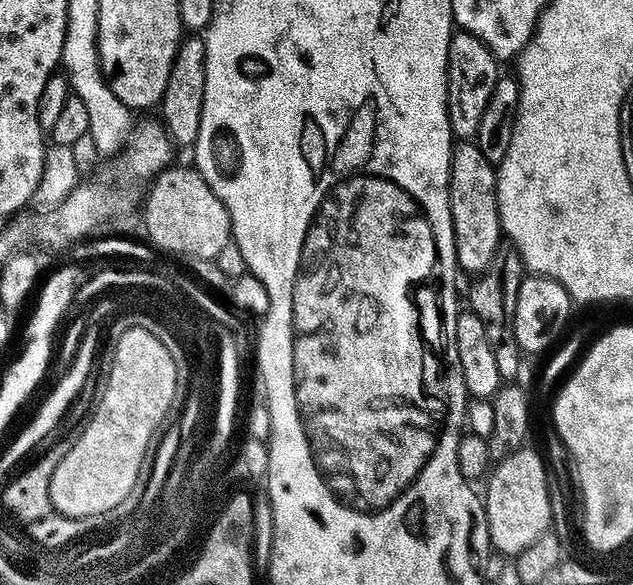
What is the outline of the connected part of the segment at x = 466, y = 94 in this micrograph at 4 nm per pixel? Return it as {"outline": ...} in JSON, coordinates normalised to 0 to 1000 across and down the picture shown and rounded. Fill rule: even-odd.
{"outline":[[[731,53],[716,55],[708,96],[708,202],[722,243],[739,244],[757,231],[768,183],[774,183],[780,149],[787,149],[793,130],[790,118],[791,106],[754,63]]]}

